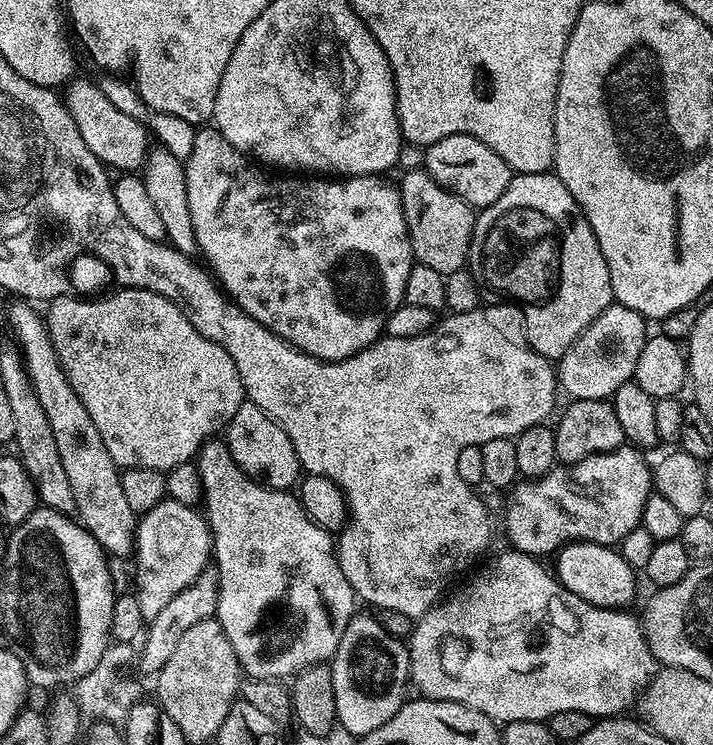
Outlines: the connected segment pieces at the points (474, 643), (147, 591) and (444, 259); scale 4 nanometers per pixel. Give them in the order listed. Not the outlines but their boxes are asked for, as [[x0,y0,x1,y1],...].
[[408,550,654,722],[134,498,211,618],[398,167,477,277]]

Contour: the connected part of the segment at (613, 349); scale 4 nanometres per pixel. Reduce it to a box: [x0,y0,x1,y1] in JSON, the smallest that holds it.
[558,302,650,400]

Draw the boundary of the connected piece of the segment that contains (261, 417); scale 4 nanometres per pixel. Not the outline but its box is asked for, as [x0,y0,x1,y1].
[226,402,301,490]

